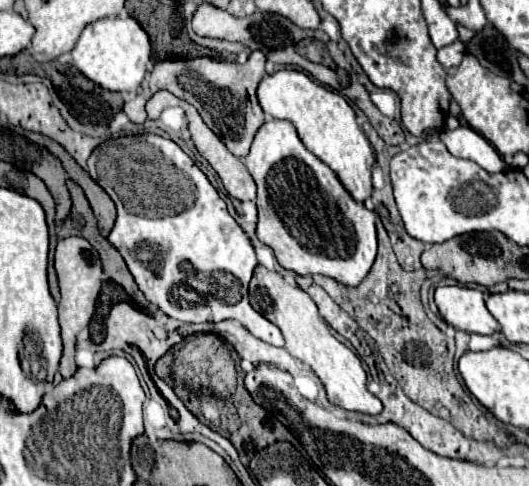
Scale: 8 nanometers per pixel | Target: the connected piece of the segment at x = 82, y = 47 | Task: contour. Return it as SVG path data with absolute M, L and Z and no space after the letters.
M114 16L100 18L82 30L72 50L72 60L74 66L98 86L104 86L106 90L114 92L130 92L140 88L140 82L148 72L150 52L150 38L146 30L140 26L140 22L132 16Z

